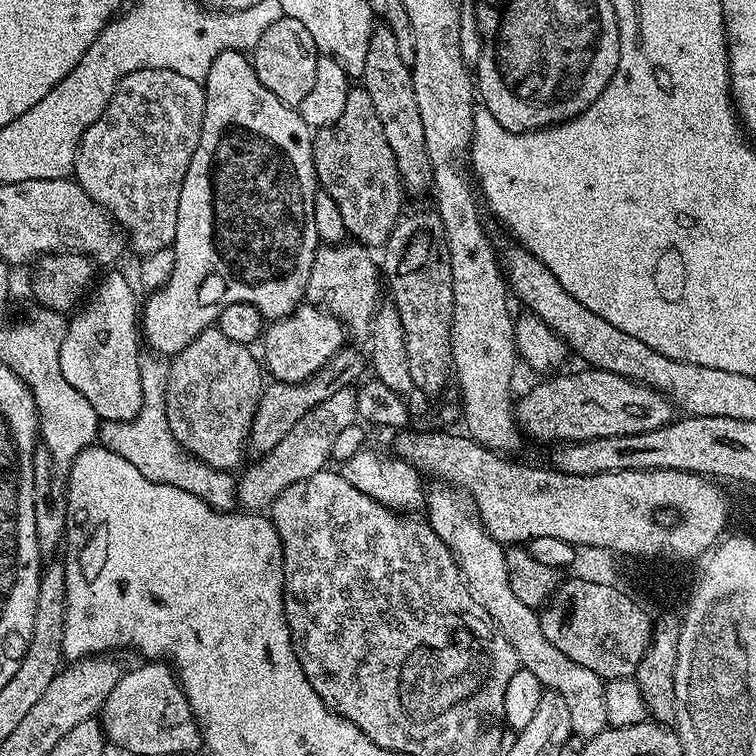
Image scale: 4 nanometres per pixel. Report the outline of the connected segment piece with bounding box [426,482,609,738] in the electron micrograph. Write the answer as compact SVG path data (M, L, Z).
M436 482L433 485L433 488L431 485L426 492L428 525L434 530L434 534L438 534L438 538L442 538L442 542L446 542L453 558L456 559L456 564L460 567L461 574L464 575L464 581L468 583L468 589L474 593L478 603L490 614L490 618L494 618L497 626L504 631L506 638L514 646L521 665L528 668L530 674L534 674L534 678L538 678L538 682L544 685L545 689L556 691L562 694L562 698L566 698L566 706L570 706L570 722L573 733L585 738L602 734L602 730L609 727L606 714L606 694L604 693L605 681L601 680L598 674L594 674L594 670L586 670L586 666L578 666L578 662L566 658L566 654L562 654L562 650L558 650L558 646L554 646L554 642L547 640L540 625L540 612L526 606L526 602L520 601L518 594L514 594L514 590L510 590L510 574L506 570L505 545L499 544L486 531L483 522L476 514L476 503L472 501L472 497L451 484Z

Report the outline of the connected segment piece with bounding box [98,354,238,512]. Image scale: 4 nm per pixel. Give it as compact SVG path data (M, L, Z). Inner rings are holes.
M148 354L140 361L140 378L142 384L142 402L144 405L138 410L133 420L106 420L101 423L98 440L105 448L109 448L114 454L126 458L130 466L137 468L141 474L146 474L150 482L158 482L166 486L178 486L178 490L186 490L186 494L194 494L194 498L202 498L211 508L217 508L220 512L230 512L237 507L238 497L236 495L237 477L231 471L223 468L211 468L195 456L185 453L183 447L174 438L170 430L170 422L166 422L166 386L168 385L167 359L156 354Z

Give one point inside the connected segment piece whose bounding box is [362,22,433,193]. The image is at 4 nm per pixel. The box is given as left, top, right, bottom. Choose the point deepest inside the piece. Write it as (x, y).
(388, 80)

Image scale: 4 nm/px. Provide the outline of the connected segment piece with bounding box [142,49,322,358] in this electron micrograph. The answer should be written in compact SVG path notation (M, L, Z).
M234 49L226 50L222 54L218 54L218 58L214 58L214 62L210 66L210 74L206 74L203 88L205 92L205 116L202 118L201 138L198 142L197 149L194 150L193 157L190 158L189 170L186 172L185 181L182 182L181 198L178 201L178 218L177 218L177 232L175 243L172 244L174 250L174 270L170 274L170 278L165 282L163 288L155 289L151 293L152 296L148 301L143 301L142 304L142 336L148 344L153 353L159 354L164 358L171 358L179 354L182 350L186 350L186 346L190 346L190 342L194 342L194 338L198 338L198 334L202 330L202 323L200 324L200 276L204 276L204 288L208 291L208 296L212 300L220 300L219 302L250 302L250 306L254 306L258 311L264 315L265 321L275 322L282 320L284 317L290 315L295 308L299 308L302 301L305 299L308 283L310 282L310 266L314 266L314 254L317 248L321 247L322 241L318 230L314 230L314 198L318 191L318 181L316 178L316 171L314 170L314 158L312 157L312 141L314 139L313 129L303 122L299 111L293 105L283 104L278 98L274 98L274 94L270 94L270 90L266 90L266 86L262 86L262 82L258 82L258 74L254 74L252 69L252 61L243 52L238 52Z

